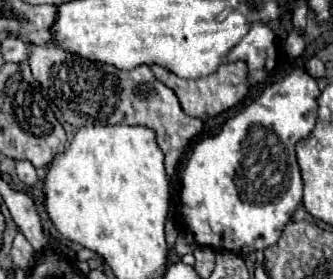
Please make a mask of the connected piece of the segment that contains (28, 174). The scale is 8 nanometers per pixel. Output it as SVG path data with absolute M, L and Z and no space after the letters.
M20 160L16 162L16 172L18 172L18 178L26 184L26 186L34 186L38 182L38 174L36 174L36 168L26 162L26 160Z

